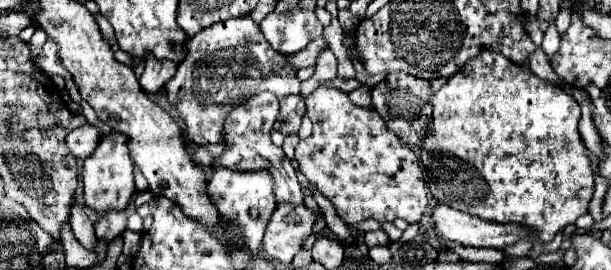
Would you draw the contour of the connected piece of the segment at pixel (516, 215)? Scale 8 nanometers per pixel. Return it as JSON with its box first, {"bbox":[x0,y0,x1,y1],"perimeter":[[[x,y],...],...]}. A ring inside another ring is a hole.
{"bbox":[419,48,593,242],"perimeter":[[[483,48],[483,52],[475,58],[471,58],[455,76],[451,76],[447,80],[447,84],[431,96],[431,106],[433,106],[433,114],[429,120],[429,134],[423,138],[421,142],[421,150],[419,150],[419,158],[423,164],[423,172],[427,174],[427,182],[431,188],[433,198],[439,198],[439,202],[467,212],[467,214],[475,214],[481,220],[489,220],[489,222],[499,222],[499,224],[507,224],[507,222],[515,222],[515,224],[525,224],[529,228],[535,228],[539,234],[541,242],[549,242],[555,238],[557,232],[561,232],[567,224],[573,224],[579,216],[583,216],[587,212],[587,204],[593,196],[593,166],[587,154],[587,148],[583,144],[583,138],[577,130],[577,122],[581,118],[581,108],[579,102],[565,92],[563,86],[555,84],[555,82],[547,82],[541,80],[539,76],[535,76],[527,66],[519,66],[511,60],[507,60],[501,52],[487,52],[487,48]]]}

